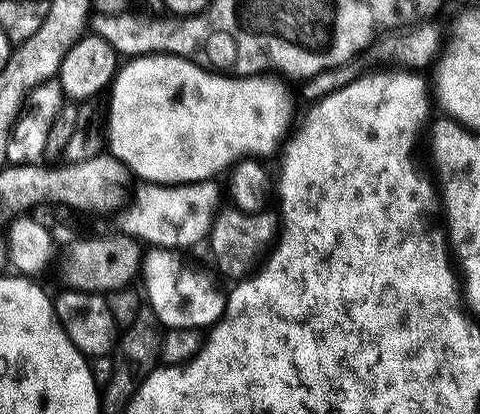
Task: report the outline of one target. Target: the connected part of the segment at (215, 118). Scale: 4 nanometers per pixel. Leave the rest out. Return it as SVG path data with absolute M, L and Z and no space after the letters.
M145 54L141 58L132 58L124 61L116 69L115 77L109 87L111 94L111 112L107 122L107 146L110 157L116 162L127 167L136 179L147 184L161 186L178 186L184 182L205 182L214 179L215 174L230 171L237 162L242 159L263 160L266 154L271 154L280 149L281 143L288 137L287 129L291 126L291 113L295 110L295 102L291 99L291 90L286 86L284 79L279 76L252 76L249 78L236 78L225 74L217 74L213 70L207 70L198 66L188 58L179 58L175 54Z

